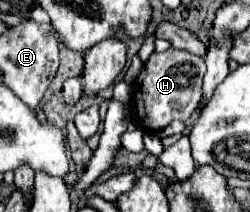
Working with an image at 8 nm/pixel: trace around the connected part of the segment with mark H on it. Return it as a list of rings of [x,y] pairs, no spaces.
[[[170,48],[162,54],[152,52],[134,82],[134,110],[140,126],[148,132],[156,132],[166,128],[172,120],[188,122],[194,110],[198,108],[204,74],[206,74],[204,60],[186,50]]]

